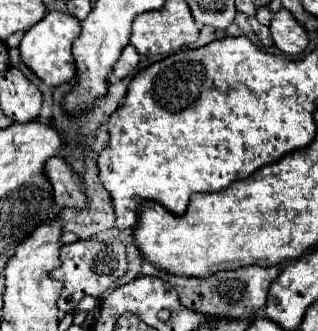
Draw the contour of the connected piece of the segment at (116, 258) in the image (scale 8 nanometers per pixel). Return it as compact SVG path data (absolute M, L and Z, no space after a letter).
M90 239L90 241L76 241L72 245L62 245L60 267L50 271L52 279L58 279L64 283L58 299L58 307L62 311L72 311L86 295L102 297L102 293L124 273L126 273L126 251L118 239L110 239L110 241Z

